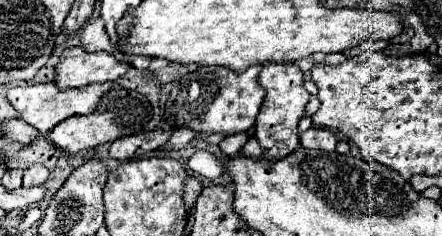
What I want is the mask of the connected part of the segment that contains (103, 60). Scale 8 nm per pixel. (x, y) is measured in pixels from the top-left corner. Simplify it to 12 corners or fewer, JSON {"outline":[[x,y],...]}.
{"outline":[[65,49],[57,65],[59,89],[123,77],[129,63],[107,51]]}

